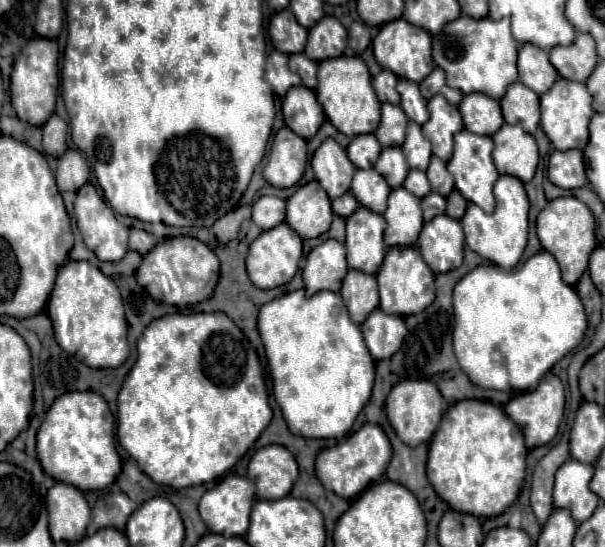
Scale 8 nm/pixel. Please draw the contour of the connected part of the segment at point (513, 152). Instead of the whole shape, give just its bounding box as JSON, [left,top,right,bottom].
[494,123,538,183]

